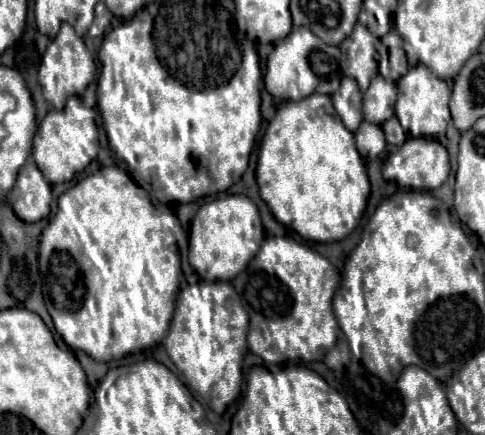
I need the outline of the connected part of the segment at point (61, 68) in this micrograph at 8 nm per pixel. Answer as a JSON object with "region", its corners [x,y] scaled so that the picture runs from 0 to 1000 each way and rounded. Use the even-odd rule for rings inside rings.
{"region":[[[130,55],[122,78],[105,92],[85,152],[80,152],[80,193],[89,202],[89,221],[97,234],[109,239],[113,253],[126,253],[134,244],[134,230],[142,221],[167,221],[171,207],[188,193],[196,179],[196,143],[184,115],[175,110],[175,97],[151,74],[151,60]]]}

